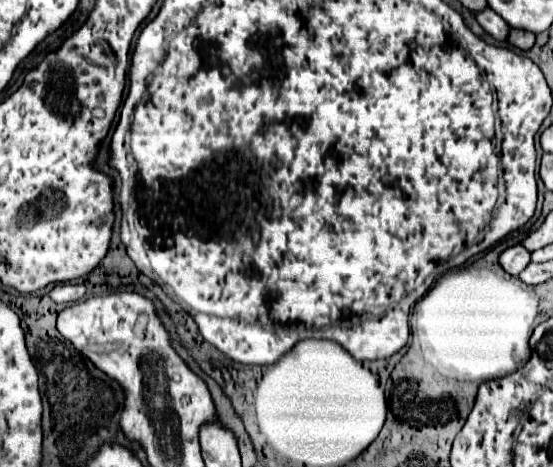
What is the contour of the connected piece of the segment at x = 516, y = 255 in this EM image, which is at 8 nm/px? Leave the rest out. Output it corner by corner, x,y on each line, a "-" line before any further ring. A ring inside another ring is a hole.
519,244
509,246
499,254
499,266
511,276
519,276
527,264
529,264
529,252

